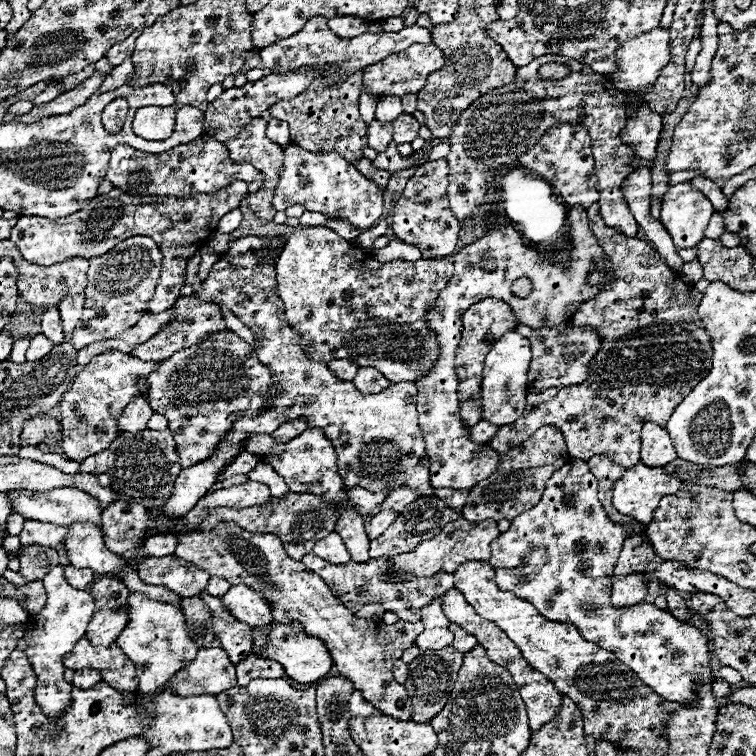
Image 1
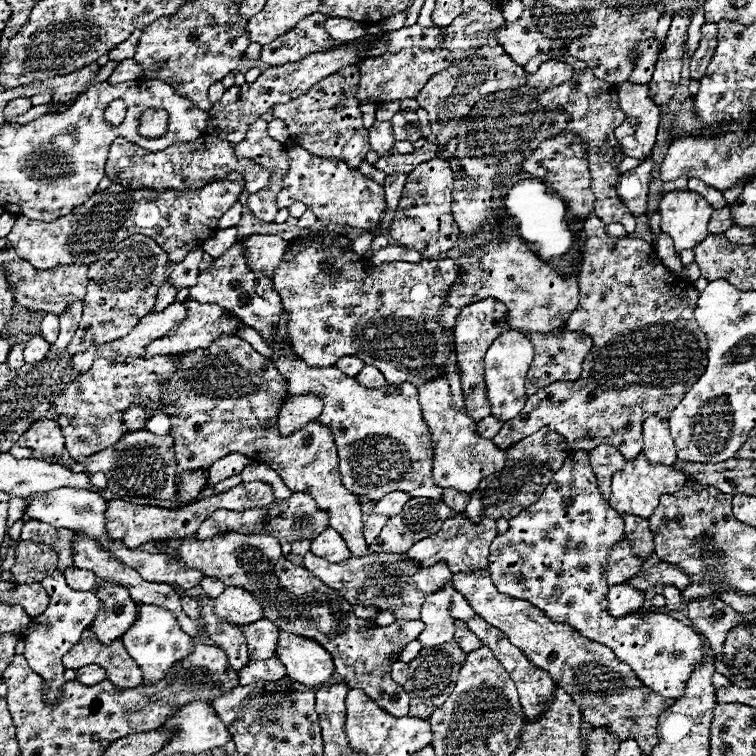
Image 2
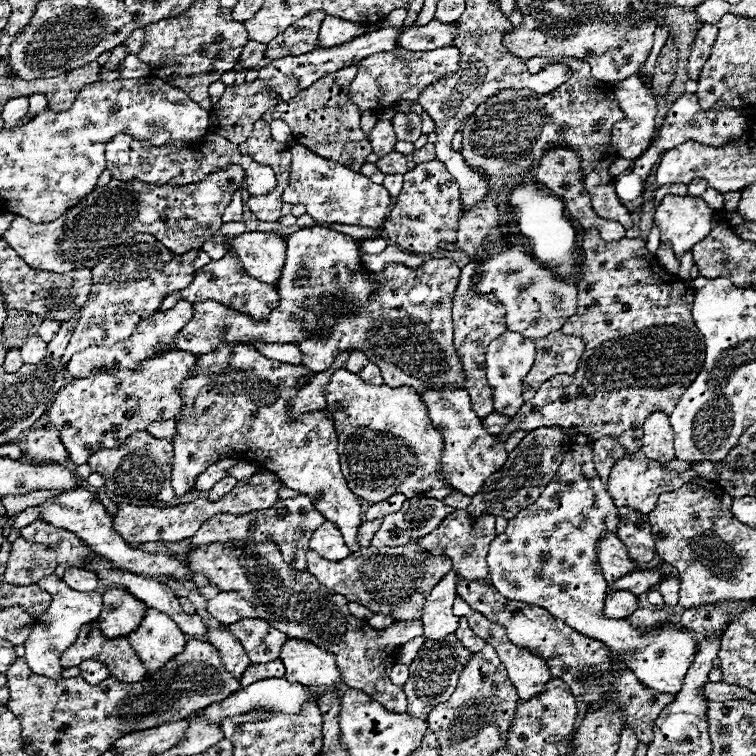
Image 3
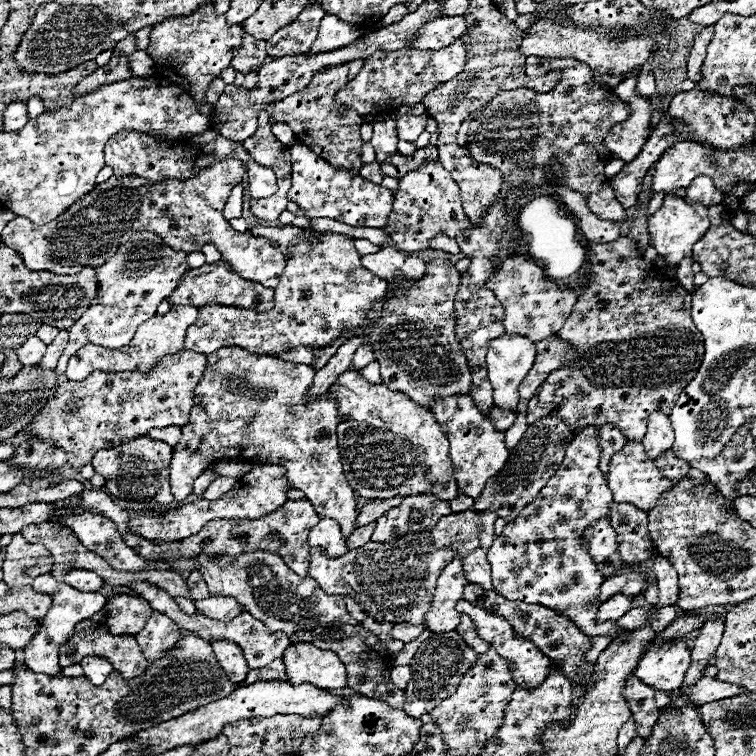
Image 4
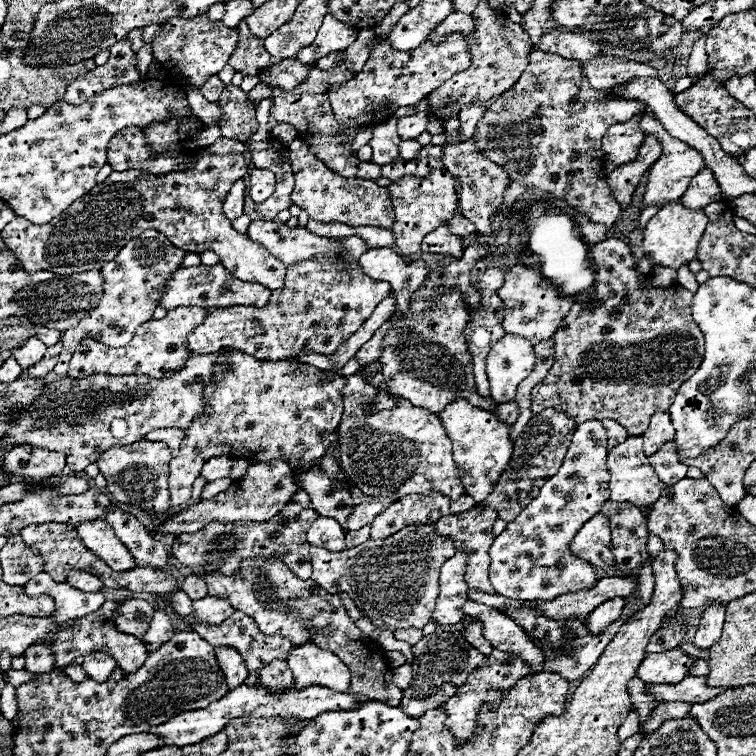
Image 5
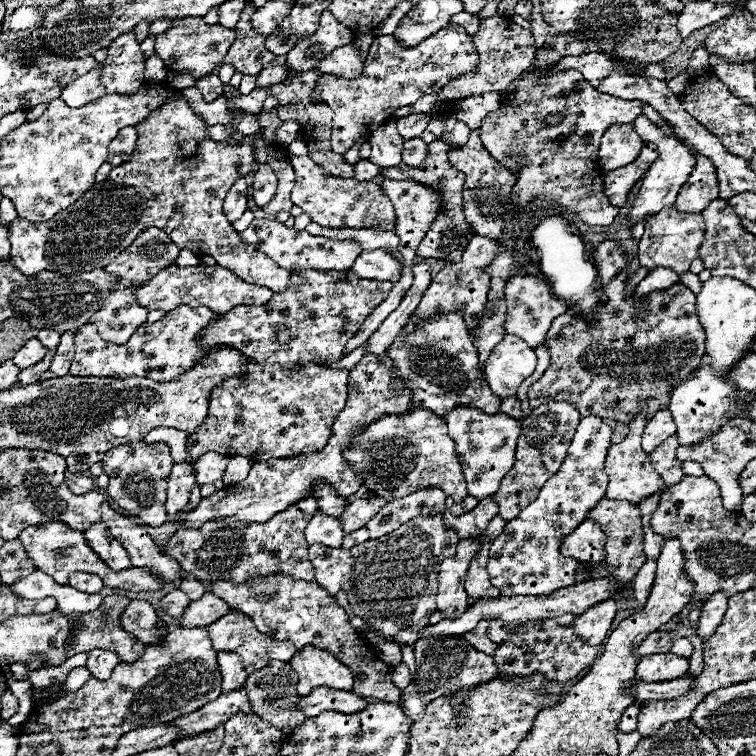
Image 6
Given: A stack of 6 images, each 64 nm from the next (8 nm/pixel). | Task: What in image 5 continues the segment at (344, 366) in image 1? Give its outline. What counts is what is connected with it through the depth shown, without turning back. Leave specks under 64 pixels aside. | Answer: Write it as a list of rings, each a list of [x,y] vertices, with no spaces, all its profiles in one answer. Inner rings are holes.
[[[390,322],[382,324],[380,330],[372,336],[372,340],[368,340],[356,354],[358,354],[358,364],[364,366],[368,362],[374,362],[380,358],[380,344],[382,344],[382,332],[386,332],[386,328],[390,328]]]

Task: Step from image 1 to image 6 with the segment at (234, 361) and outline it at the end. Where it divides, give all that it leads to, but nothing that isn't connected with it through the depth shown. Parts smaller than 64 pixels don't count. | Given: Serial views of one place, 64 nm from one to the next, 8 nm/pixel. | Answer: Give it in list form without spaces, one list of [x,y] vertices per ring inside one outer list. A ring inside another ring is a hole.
[[[248,360],[242,368],[242,378],[232,376],[222,384],[214,386],[210,392],[210,408],[206,420],[196,428],[196,432],[188,434],[186,452],[188,458],[182,464],[174,464],[168,480],[168,518],[176,520],[176,516],[186,508],[190,490],[196,480],[194,460],[206,452],[218,452],[224,456],[246,456],[254,462],[270,460],[270,458],[292,458],[300,454],[320,452],[332,434],[332,424],[336,416],[342,412],[346,404],[346,386],[348,386],[348,372],[322,368],[318,364],[258,364]],[[324,480],[314,482],[312,496],[316,498],[318,510],[320,510],[322,514],[328,514],[328,516],[334,516],[334,518],[340,518],[342,512],[346,510],[346,504],[350,504],[348,498],[338,496],[336,490],[332,490],[332,486],[330,486],[328,482],[324,482]]]

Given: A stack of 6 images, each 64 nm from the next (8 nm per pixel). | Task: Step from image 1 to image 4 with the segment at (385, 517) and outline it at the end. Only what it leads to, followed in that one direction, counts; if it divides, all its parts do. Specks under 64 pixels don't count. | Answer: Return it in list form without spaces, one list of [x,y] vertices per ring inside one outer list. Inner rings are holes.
[[[374,522],[372,524],[366,524],[366,526],[360,526],[360,528],[356,528],[354,532],[352,532],[352,536],[348,538],[348,548],[360,548],[360,546],[364,546],[366,542],[370,542],[370,536],[372,536],[372,532],[374,532]]]

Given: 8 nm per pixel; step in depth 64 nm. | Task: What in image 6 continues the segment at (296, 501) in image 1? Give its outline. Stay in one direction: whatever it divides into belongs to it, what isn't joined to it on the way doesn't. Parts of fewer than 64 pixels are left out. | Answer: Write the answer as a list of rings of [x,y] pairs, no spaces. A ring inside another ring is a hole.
[[[294,506],[278,512],[278,516],[270,518],[266,524],[226,524],[226,522],[210,522],[198,530],[182,528],[178,530],[168,546],[166,554],[176,558],[184,572],[190,576],[212,582],[212,580],[230,580],[230,582],[246,582],[254,576],[268,576],[270,572],[284,572],[294,576],[296,580],[314,580],[314,568],[308,560],[308,542],[304,540],[304,528],[308,526],[308,518],[302,510]]]

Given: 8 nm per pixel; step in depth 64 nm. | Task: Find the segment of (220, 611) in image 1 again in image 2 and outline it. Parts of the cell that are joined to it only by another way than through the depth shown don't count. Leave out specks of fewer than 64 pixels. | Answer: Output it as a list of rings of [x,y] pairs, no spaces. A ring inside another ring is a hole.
[[[196,586],[192,590],[178,590],[178,594],[180,596],[190,594],[200,602],[202,618],[206,620],[206,630],[210,632],[210,640],[216,642],[216,646],[228,654],[228,662],[234,670],[242,668],[250,660],[248,658],[248,642],[242,634],[242,628],[236,624],[230,624],[226,620],[220,620],[214,614],[214,600],[208,598],[200,586]]]

